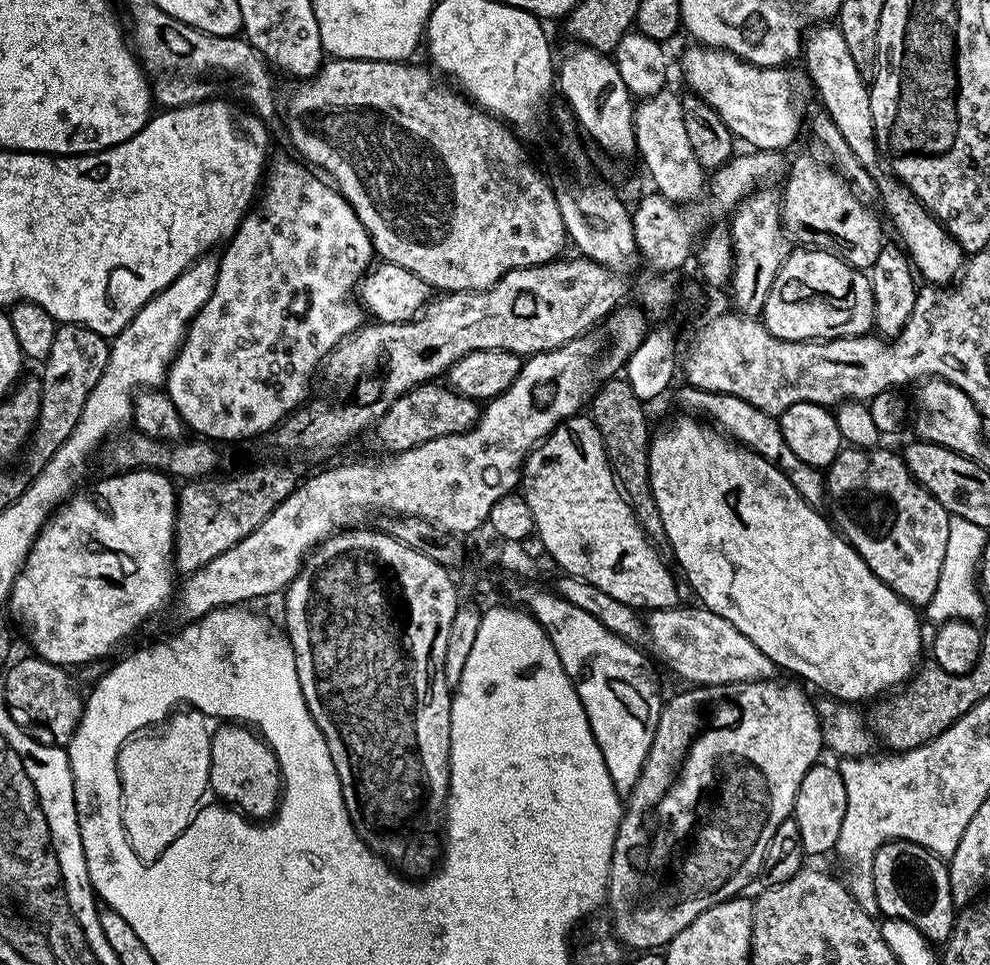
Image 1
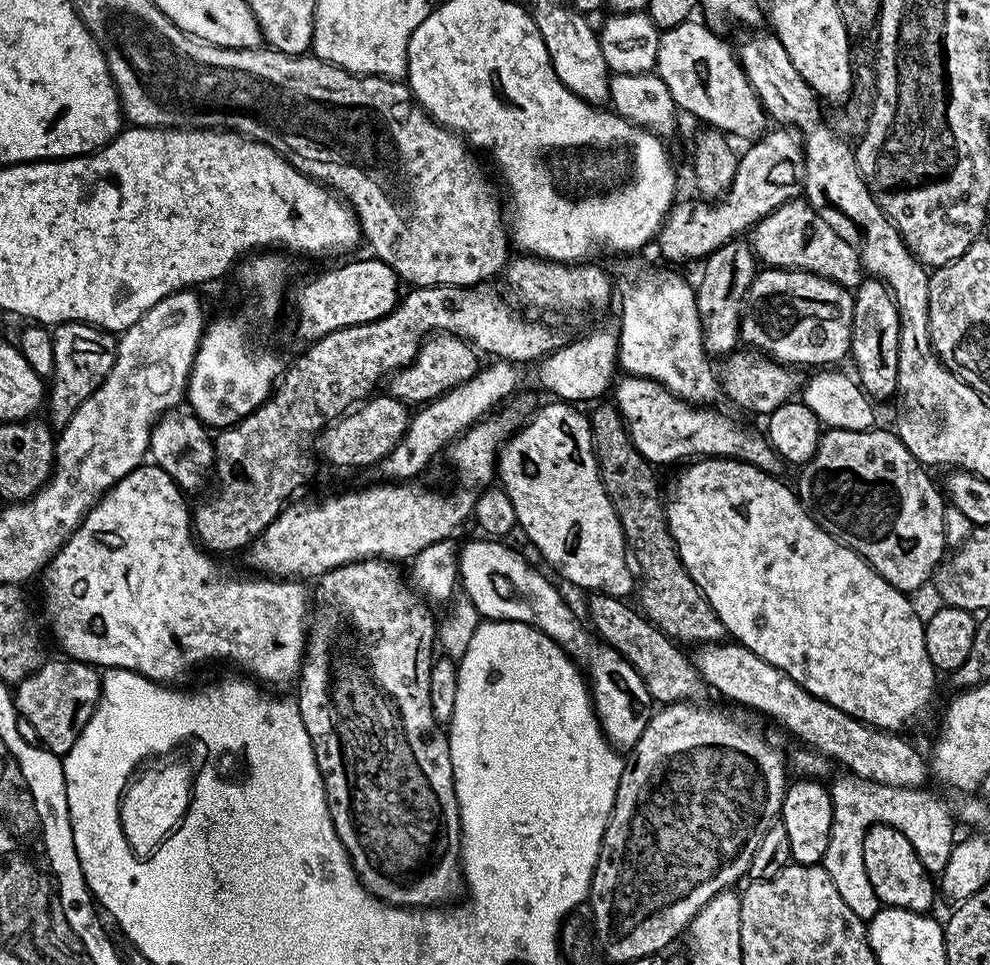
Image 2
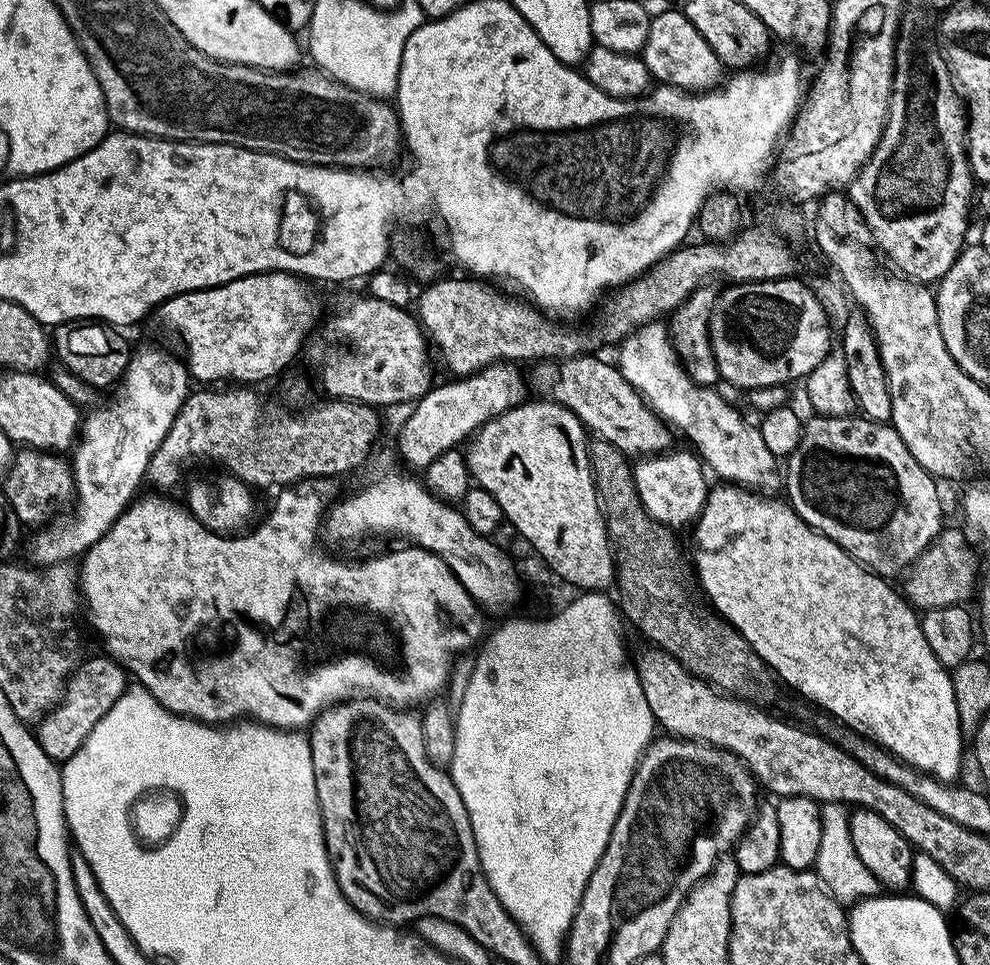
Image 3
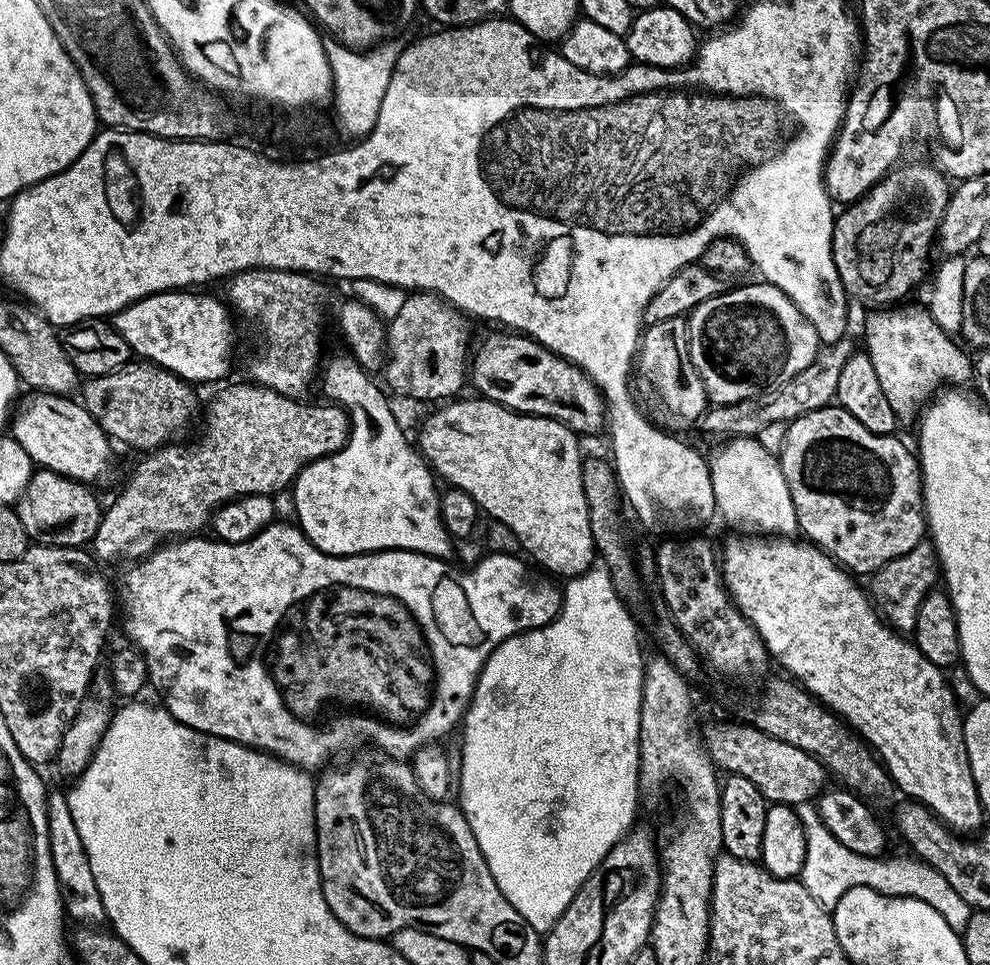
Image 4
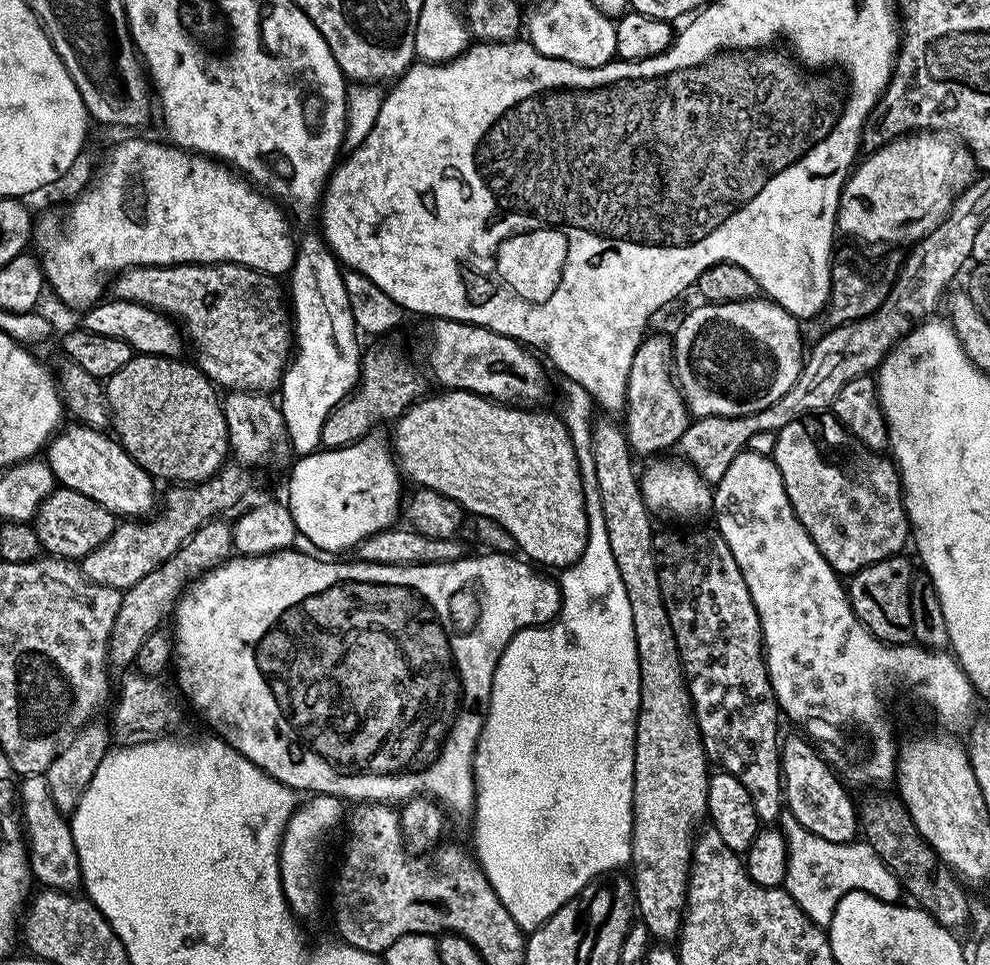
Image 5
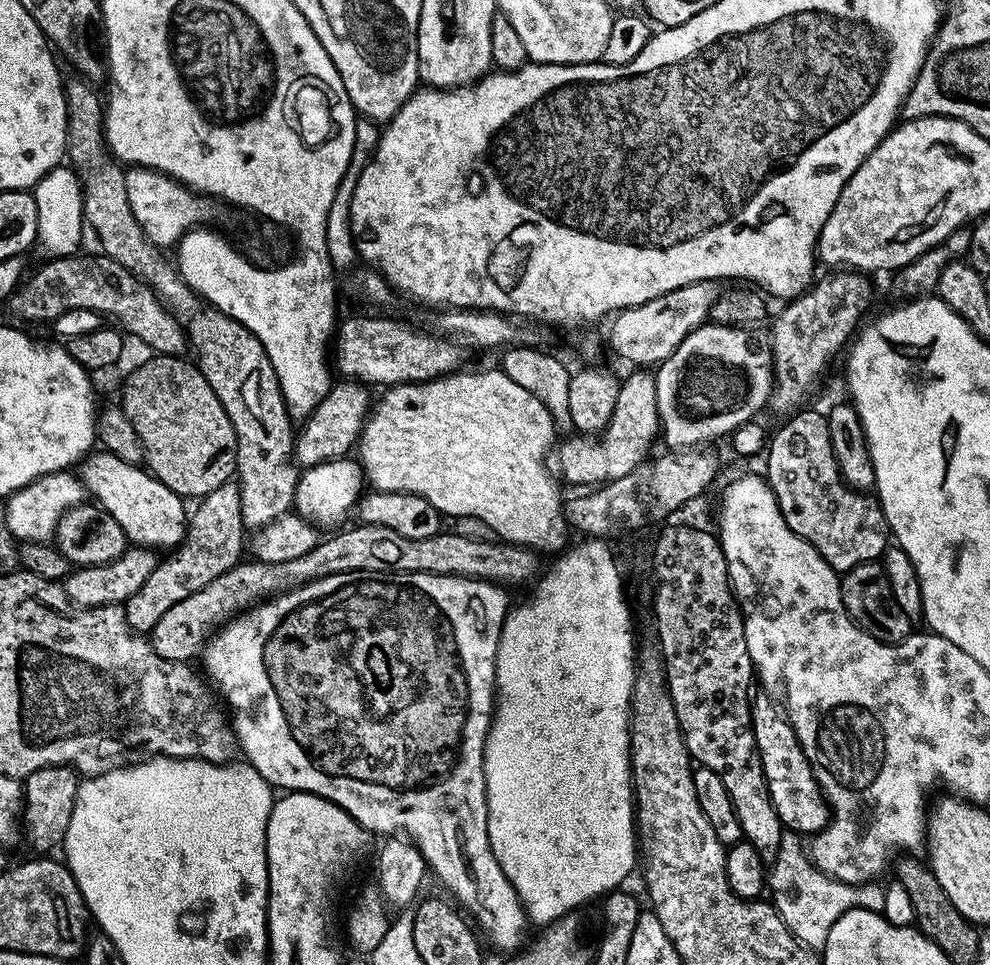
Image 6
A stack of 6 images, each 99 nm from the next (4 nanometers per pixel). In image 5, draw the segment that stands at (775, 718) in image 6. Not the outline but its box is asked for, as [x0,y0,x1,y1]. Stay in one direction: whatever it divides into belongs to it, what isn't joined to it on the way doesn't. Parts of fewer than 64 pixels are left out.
[779,735,858,844]

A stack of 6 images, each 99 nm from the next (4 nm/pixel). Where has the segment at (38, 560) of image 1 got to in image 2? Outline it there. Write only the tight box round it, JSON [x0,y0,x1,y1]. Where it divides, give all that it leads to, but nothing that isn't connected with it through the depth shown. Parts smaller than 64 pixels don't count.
[42,462,310,686]

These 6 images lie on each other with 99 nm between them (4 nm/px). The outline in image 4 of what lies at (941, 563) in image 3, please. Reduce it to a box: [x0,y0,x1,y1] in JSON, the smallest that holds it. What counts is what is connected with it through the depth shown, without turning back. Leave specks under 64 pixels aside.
[870,542,942,634]

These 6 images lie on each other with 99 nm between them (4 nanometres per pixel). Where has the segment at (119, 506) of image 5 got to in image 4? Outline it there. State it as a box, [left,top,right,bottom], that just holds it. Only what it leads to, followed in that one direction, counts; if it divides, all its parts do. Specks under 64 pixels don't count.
[10,391,113,486]

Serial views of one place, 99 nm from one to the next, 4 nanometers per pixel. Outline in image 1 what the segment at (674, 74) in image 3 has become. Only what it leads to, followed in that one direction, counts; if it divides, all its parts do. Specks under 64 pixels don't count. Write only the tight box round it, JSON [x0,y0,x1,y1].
[680,46,814,152]

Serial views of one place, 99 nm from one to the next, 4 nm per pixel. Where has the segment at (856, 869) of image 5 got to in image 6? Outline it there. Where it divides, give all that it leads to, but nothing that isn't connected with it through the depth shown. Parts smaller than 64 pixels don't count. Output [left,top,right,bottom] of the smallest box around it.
[766,831,884,949]

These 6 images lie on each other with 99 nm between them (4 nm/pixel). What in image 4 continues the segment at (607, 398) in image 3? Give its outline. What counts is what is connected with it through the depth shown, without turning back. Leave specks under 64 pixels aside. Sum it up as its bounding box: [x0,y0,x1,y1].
[470,330,605,434]

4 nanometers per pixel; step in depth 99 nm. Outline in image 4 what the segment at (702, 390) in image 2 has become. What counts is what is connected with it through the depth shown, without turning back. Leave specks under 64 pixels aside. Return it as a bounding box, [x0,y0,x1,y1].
[710,436,797,538]

